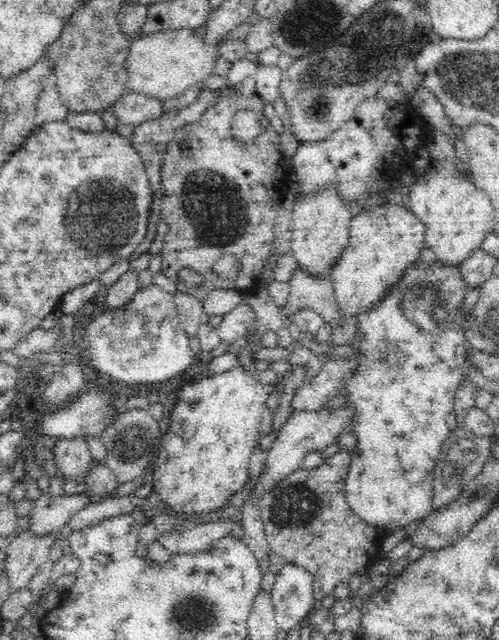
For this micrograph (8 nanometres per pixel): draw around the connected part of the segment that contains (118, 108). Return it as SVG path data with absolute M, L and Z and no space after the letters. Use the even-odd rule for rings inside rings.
M128 90L108 110L117 116L118 122L135 126L164 116L167 112L164 105L159 99Z

